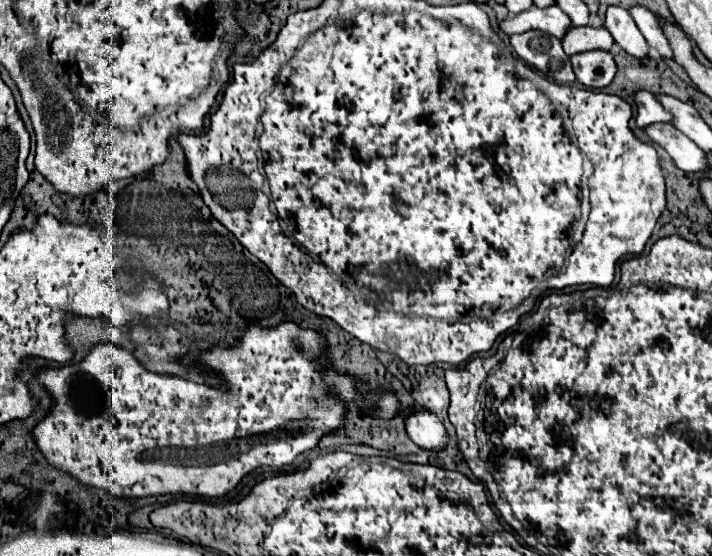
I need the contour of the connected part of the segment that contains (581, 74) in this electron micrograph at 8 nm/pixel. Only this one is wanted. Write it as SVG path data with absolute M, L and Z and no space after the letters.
M584 51L570 57L576 79L592 89L606 87L616 75L614 57L608 51Z

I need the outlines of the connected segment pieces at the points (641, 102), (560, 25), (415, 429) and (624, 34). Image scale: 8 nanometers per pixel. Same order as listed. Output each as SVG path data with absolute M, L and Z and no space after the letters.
M636 91L634 93L634 101L636 101L636 107L638 107L638 115L636 115L636 123L638 127L646 127L646 125L652 125L656 121L664 121L664 123L670 123L670 115L660 107L660 103L656 101L656 97L648 91Z
M550 5L544 9L530 7L526 11L514 15L514 19L502 21L500 31L504 31L506 35L512 35L512 33L524 33L530 29L538 29L538 31L544 31L544 33L560 39L570 25L572 23L568 21L568 15L562 13L556 5Z
M412 409L404 417L404 425L416 445L432 451L440 451L446 447L446 429L440 419L428 409Z
M608 5L606 7L606 29L614 37L614 41L622 45L622 49L626 53L640 57L640 59L648 55L646 39L638 31L630 13L626 9L622 9L620 5Z

